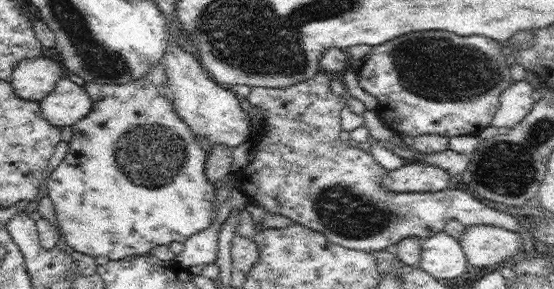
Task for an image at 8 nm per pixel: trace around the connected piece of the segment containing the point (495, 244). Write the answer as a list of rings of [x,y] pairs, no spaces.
[[[495,225],[465,226],[461,248],[471,267],[488,267],[525,254],[520,233]]]

